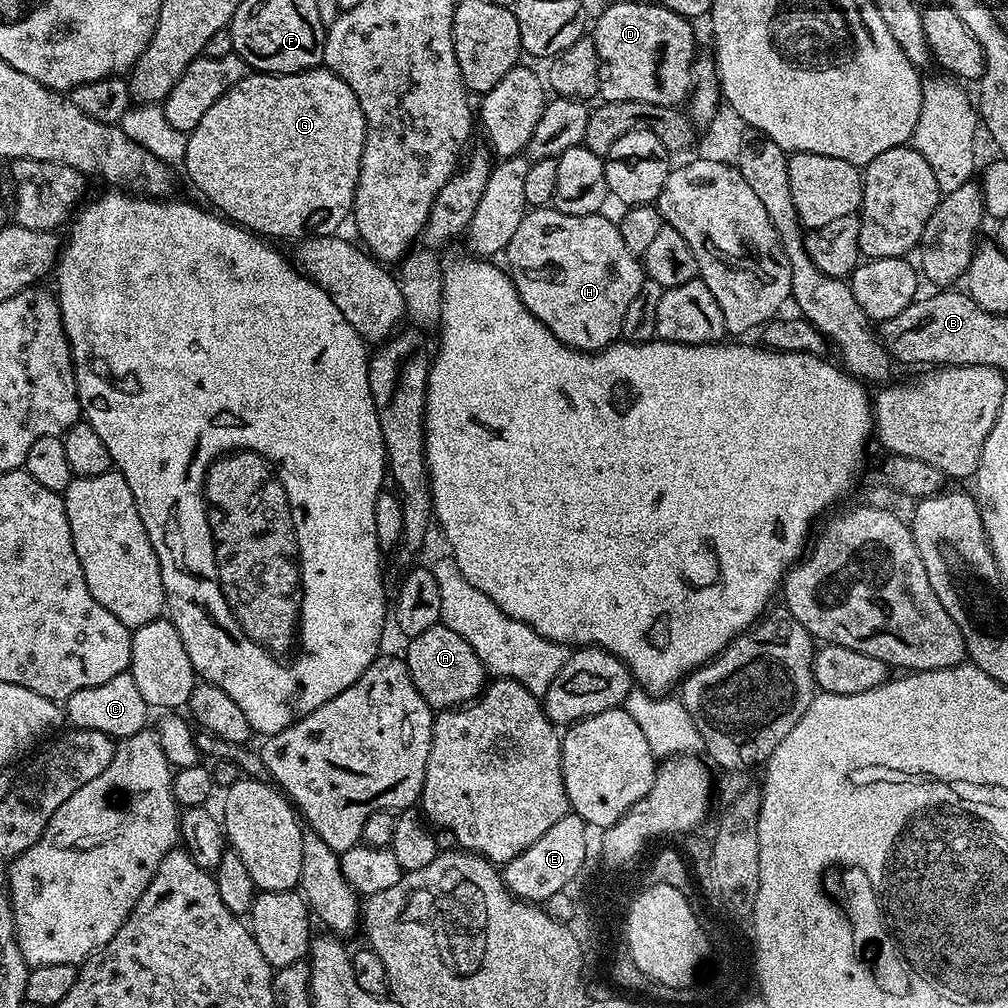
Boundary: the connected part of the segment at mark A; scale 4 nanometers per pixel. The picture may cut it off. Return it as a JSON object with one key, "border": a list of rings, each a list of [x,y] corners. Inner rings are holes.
{"border":[[[438,623],[430,626],[430,630],[422,630],[422,634],[411,637],[407,643],[406,659],[410,678],[418,694],[422,694],[422,698],[432,709],[447,710],[470,704],[484,691],[486,671],[483,662],[466,639],[446,625]]]}

